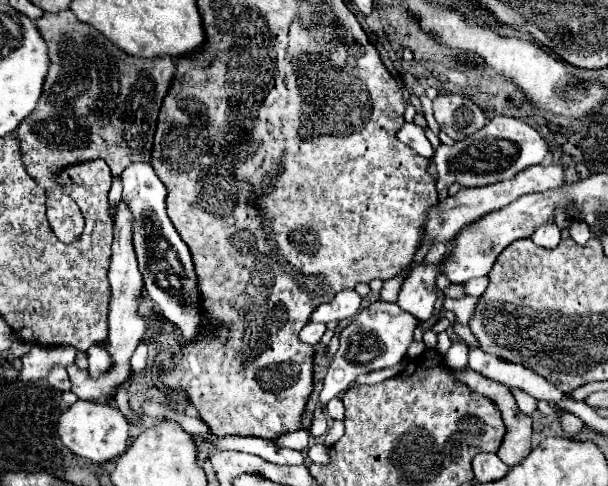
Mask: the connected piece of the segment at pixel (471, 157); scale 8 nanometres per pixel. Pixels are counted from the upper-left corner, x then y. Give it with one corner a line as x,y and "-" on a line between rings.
494,116
482,130
456,142
454,146
438,146
438,150
434,152
434,162
438,166
436,188
442,190
454,182
458,182
464,188
488,186
512,178
528,166
542,164
548,154
548,142
540,136
536,128
512,116

